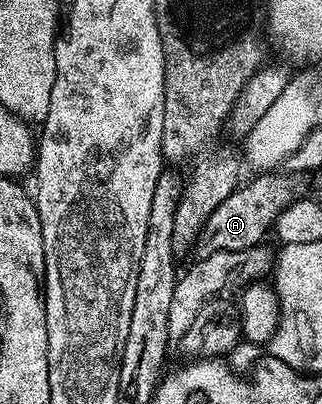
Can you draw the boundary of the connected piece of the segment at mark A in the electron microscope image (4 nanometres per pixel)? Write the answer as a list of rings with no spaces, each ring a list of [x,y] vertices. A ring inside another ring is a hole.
[[[260,173],[248,184],[237,186],[236,190],[210,213],[210,217],[204,222],[204,229],[200,232],[198,247],[204,255],[215,251],[241,251],[263,244],[264,234],[273,230],[276,216],[301,198],[300,191],[301,176],[296,173]],[[245,186],[245,187],[244,187]]]

